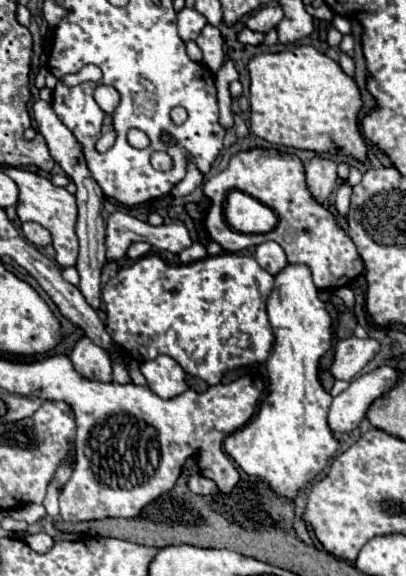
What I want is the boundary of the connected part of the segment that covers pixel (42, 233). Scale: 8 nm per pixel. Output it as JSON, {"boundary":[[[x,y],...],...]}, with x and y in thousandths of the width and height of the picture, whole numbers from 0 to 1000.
{"boundary":[[[57,385],[52,399],[57,399],[62,413],[67,413],[76,424],[86,424],[86,427],[116,427],[116,424],[126,424],[126,406],[121,406],[121,399],[111,399],[111,396],[106,396],[101,389],[91,389],[91,385]]]}

